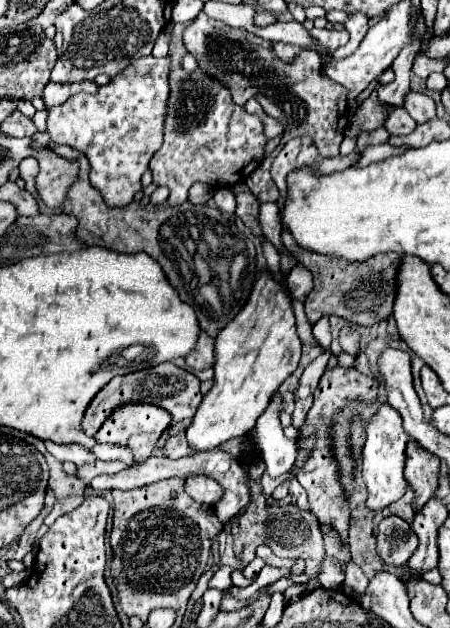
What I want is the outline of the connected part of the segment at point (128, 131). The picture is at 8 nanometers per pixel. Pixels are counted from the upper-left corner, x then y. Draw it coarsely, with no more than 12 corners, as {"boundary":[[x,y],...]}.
{"boundary":[[171,55],[49,109],[53,143],[127,205],[163,143]]}

